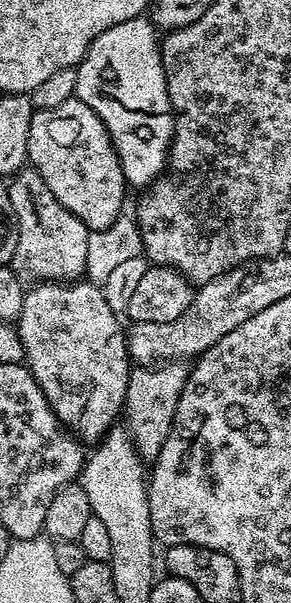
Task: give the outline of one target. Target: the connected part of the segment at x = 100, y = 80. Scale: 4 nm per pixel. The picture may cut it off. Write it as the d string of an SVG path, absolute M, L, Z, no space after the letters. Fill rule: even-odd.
M139 17L104 29L76 70L75 96L92 108L108 129L127 184L137 189L149 187L167 170L170 143L174 140L174 113L170 109L160 35L153 22Z

